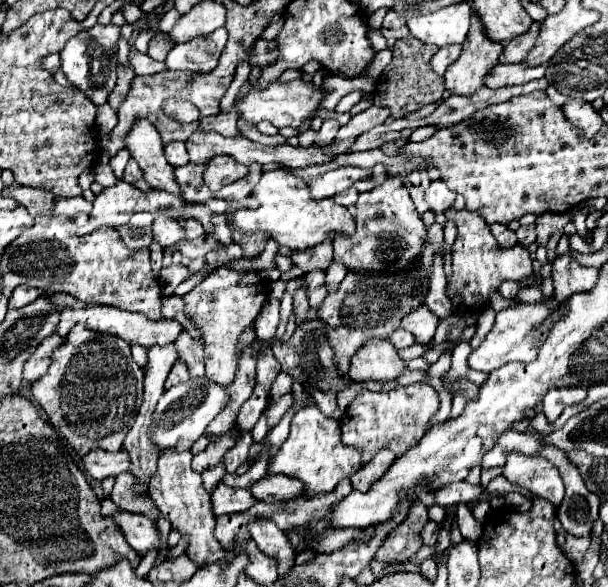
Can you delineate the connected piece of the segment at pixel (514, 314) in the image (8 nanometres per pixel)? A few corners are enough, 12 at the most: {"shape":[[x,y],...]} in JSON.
{"shape":[[543,298],[497,312],[469,368],[533,362],[541,324],[565,302]]}

